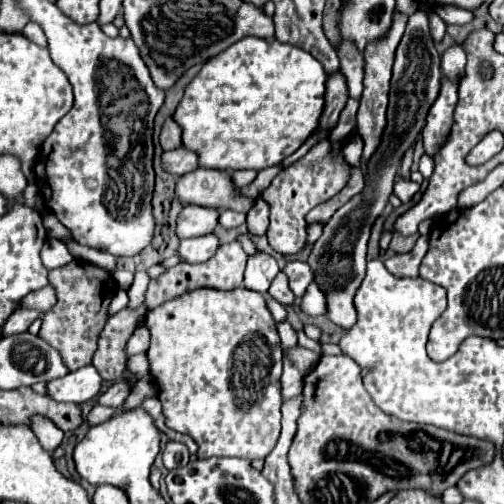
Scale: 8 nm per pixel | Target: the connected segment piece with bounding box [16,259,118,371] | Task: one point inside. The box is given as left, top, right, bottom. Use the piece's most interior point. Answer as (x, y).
(84, 290)

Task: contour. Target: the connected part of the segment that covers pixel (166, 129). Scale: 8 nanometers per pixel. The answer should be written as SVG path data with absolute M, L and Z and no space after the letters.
M166 119L164 125L162 125L162 131L160 131L160 145L164 151L172 151L172 149L178 149L182 145L182 131L178 129L178 125L172 121L172 119Z

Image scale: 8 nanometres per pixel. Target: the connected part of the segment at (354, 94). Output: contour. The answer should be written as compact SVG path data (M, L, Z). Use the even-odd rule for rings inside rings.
M342 41L340 49L338 49L338 57L340 57L342 73L346 75L346 81L348 81L350 97L360 99L362 97L362 77L364 77L362 53L358 53L352 43Z

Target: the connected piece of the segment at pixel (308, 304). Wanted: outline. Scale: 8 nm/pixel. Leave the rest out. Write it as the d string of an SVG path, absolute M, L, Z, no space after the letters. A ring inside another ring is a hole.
M310 283L306 293L302 295L302 301L300 301L300 309L306 313L306 315L324 315L326 313L326 299L322 297L322 291L318 289L316 283Z

